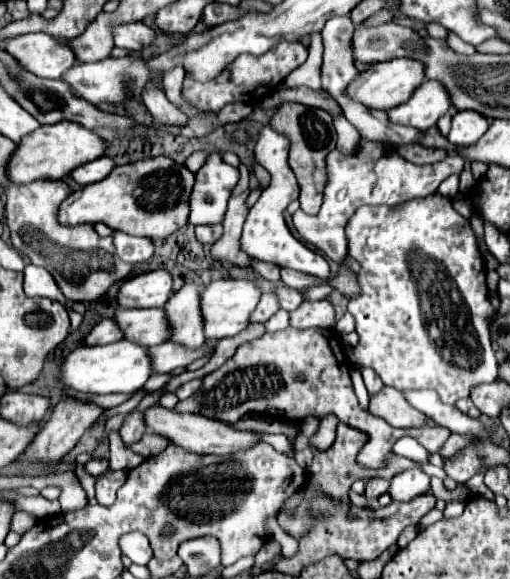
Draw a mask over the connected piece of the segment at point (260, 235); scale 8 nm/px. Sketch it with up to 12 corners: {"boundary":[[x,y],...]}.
{"boundary":[[249,213],[241,245],[259,261],[329,279],[323,255],[295,239],[277,213]]}

